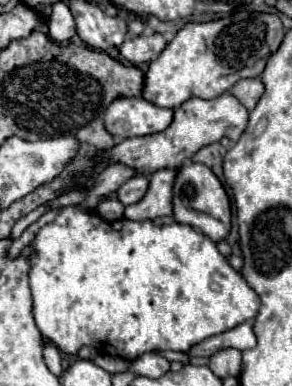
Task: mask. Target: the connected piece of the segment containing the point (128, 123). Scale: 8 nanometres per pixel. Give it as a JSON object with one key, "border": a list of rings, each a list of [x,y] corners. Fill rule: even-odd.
{"border":[[[117,98],[105,114],[105,128],[113,136],[133,138],[163,132],[173,120],[173,110],[159,108],[143,98]]]}

